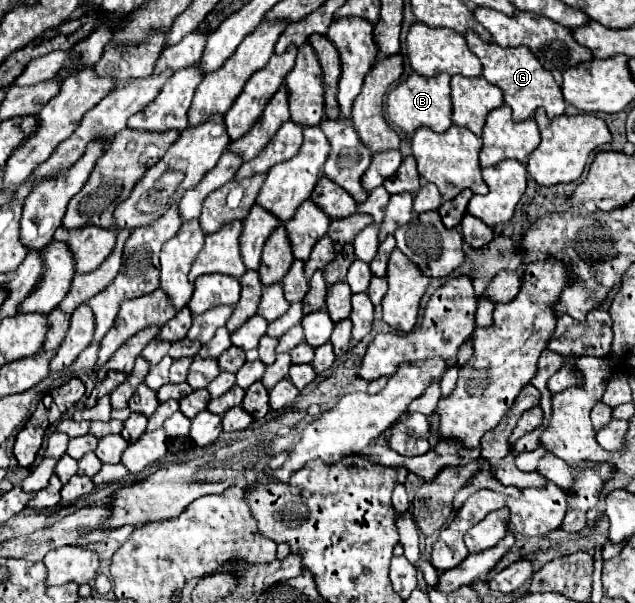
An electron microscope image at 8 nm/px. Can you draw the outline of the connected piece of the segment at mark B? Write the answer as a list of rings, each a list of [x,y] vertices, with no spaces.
[[[409,74],[409,78],[403,84],[397,84],[389,96],[387,96],[387,116],[389,120],[399,126],[403,132],[413,134],[419,126],[427,126],[435,132],[445,132],[451,122],[451,88],[449,88],[449,76],[437,74],[433,78],[423,78],[419,74]]]

